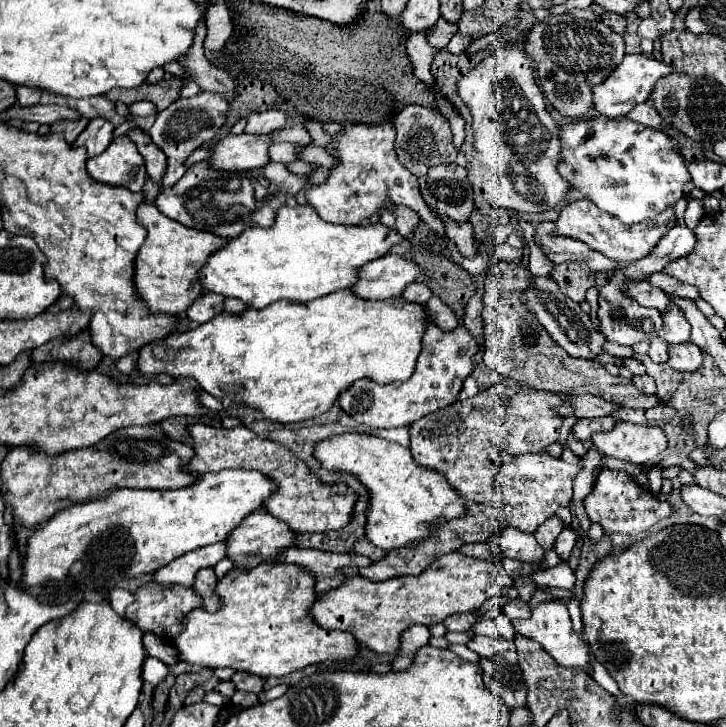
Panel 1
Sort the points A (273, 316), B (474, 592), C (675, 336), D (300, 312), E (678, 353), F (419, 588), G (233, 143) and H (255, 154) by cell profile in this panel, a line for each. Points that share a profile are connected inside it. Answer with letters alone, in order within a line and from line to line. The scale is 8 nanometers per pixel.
A D
B F
C
E
G H

